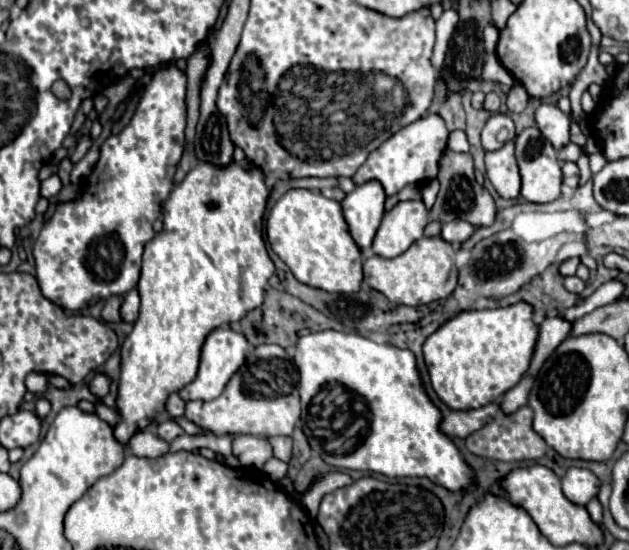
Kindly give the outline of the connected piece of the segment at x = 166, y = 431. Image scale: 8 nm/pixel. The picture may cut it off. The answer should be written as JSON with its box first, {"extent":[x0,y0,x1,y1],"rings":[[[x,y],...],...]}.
{"extent":[158,420,184,442],"rings":[[[166,420],[166,422],[160,422],[158,424],[158,436],[160,438],[164,438],[166,442],[172,442],[176,436],[180,436],[180,434],[184,434],[184,430],[174,422],[174,420]]]}

